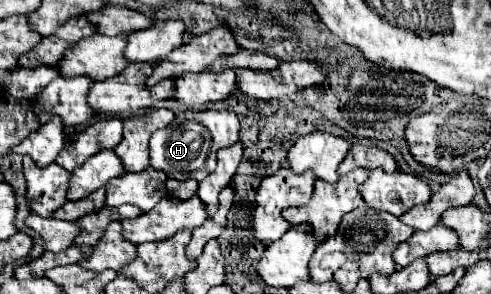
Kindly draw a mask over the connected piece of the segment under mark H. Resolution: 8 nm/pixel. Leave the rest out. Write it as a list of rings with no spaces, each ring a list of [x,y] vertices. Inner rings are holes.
[[[183,111],[165,129],[151,135],[151,167],[161,169],[171,179],[203,181],[217,165],[217,151],[239,141],[239,117],[235,111]]]

